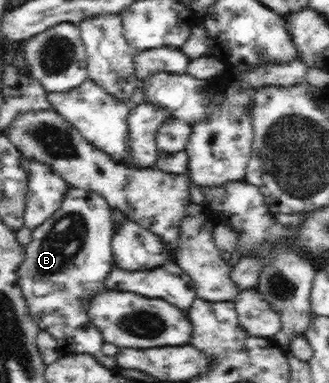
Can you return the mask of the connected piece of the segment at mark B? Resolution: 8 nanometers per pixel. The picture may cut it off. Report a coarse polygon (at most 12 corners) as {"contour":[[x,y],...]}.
{"contour":[[69,186],[17,268],[61,355],[105,339],[83,301],[113,265],[112,208]]}

